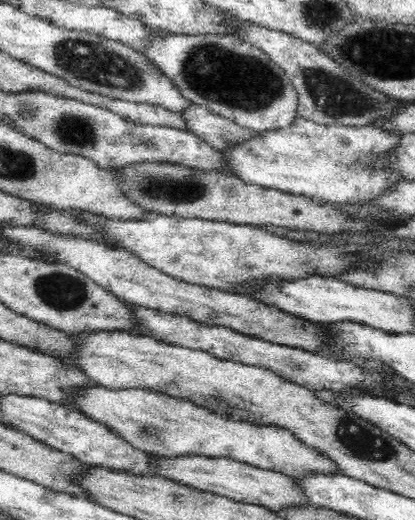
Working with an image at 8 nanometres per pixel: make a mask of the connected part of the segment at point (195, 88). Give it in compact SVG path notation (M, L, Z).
M159 31L142 49L137 49L159 72L163 72L171 84L175 84L183 99L201 104L219 116L253 131L288 127L297 114L297 93L285 71L262 50L255 48L235 35L190 34L180 35Z

